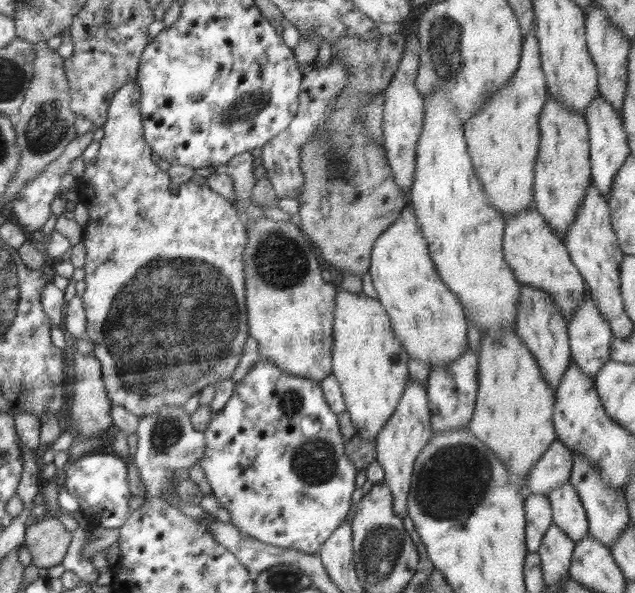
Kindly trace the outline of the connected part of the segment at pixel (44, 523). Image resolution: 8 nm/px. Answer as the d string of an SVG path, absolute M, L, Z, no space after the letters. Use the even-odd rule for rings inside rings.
M42 517L30 522L24 536L25 547L38 568L60 564L71 543L69 531L58 518Z

